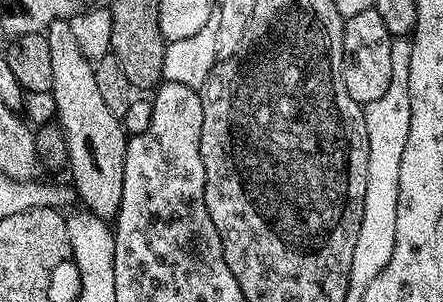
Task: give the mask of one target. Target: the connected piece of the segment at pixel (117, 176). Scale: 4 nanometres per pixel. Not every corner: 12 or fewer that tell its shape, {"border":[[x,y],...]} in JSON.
{"border":[[70,19],[46,27],[75,191],[119,212],[128,134]]}

